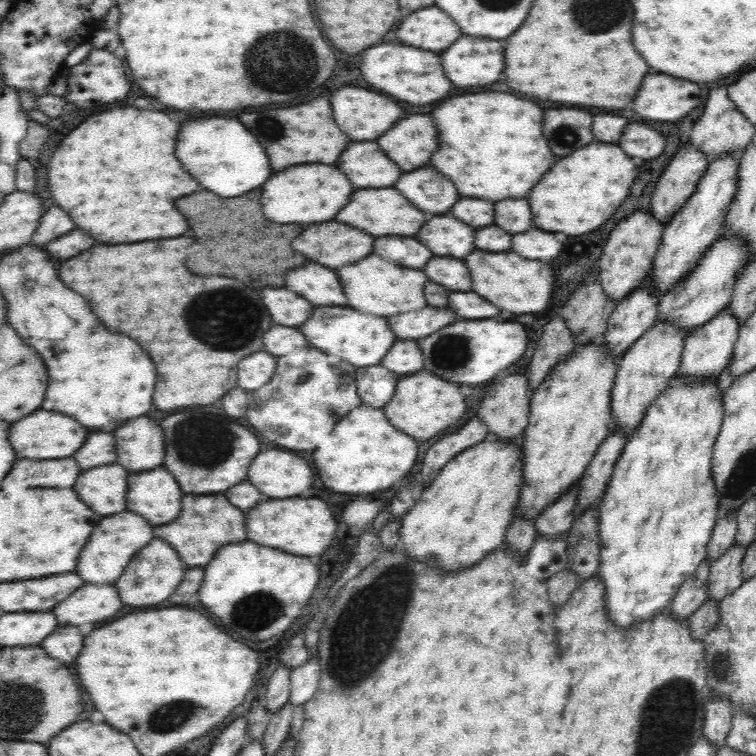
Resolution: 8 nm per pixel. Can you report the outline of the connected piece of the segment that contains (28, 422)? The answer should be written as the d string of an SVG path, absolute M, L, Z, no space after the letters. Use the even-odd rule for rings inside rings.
M30 412L22 420L10 426L10 446L18 458L28 460L54 460L54 458L70 458L86 440L86 430L72 418L54 412Z

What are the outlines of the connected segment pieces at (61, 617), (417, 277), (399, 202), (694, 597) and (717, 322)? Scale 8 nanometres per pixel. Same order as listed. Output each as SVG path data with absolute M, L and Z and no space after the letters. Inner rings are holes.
M82 584L62 604L52 608L60 626L80 626L86 622L104 622L120 610L120 599L112 586Z
M374 254L366 256L364 260L358 260L356 264L338 268L338 280L342 284L342 292L346 292L346 306L358 310L358 312L366 312L366 314L374 314L374 316L398 316L402 312L410 312L410 310L418 310L424 308L424 296L422 296L422 288L426 284L426 276L422 270L410 270L410 268L400 268L394 266L392 262L386 262Z
M366 188L366 190L354 190L354 196L350 196L350 204L342 208L336 216L338 222L350 224L352 228L370 232L370 236L380 234L416 234L416 230L424 224L424 214L408 204L404 196L394 188Z
M704 560L698 568L682 583L680 590L674 595L669 610L677 618L689 618L708 598L708 576L710 576L710 560Z
M728 304L707 323L690 331L682 352L682 365L679 366L677 374L686 376L686 379L698 379L698 382L708 379L712 375L719 375L724 367L731 362L734 344L738 340L739 328L740 323L734 315L732 307Z

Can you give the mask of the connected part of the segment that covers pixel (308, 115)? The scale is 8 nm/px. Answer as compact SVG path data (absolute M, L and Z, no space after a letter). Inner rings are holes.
M314 98L308 104L300 104L294 108L278 108L264 112L246 112L238 114L238 120L250 128L250 134L266 148L266 156L270 160L270 170L280 172L282 168L296 164L334 164L338 154L350 142L346 134L342 134L332 118L332 110L326 98Z

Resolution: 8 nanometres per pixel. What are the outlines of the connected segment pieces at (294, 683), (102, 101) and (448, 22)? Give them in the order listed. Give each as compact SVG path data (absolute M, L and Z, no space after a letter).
M318 651L312 653L308 660L292 669L290 674L290 703L299 706L314 696L319 686L320 670L322 670L322 665L320 665Z
M92 47L80 64L68 69L65 76L66 93L61 97L65 104L74 104L76 109L88 110L90 114L112 110L116 104L126 102L130 94L130 82L124 74L124 66L124 60L117 58L111 51Z
M430 6L406 16L396 30L396 38L414 48L440 52L460 38L460 30L450 16L436 6Z

